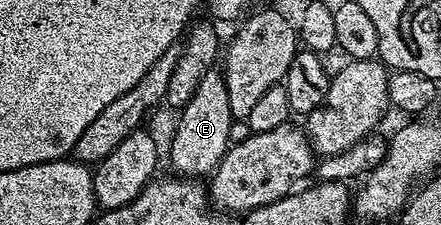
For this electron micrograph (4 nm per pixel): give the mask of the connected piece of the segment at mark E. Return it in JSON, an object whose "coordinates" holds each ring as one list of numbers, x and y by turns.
{"coordinates":[[215,69,204,75,196,93,192,93,192,101,181,108,178,128,174,131,174,140,170,143,170,163,177,174,182,177,209,176,218,162,226,155,226,148,231,146,230,126,235,126,232,109,228,109,228,85,226,76]]}

